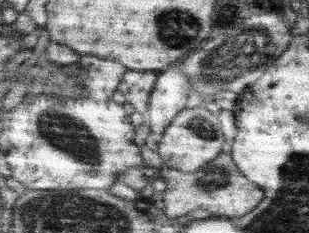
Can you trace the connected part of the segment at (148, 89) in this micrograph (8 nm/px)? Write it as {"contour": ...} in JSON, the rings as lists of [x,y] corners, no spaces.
{"contour":[[[128,71],[128,77],[124,77],[124,81],[120,83],[120,93],[126,97],[126,101],[134,107],[136,113],[148,115],[156,83],[158,83],[156,73]]]}

